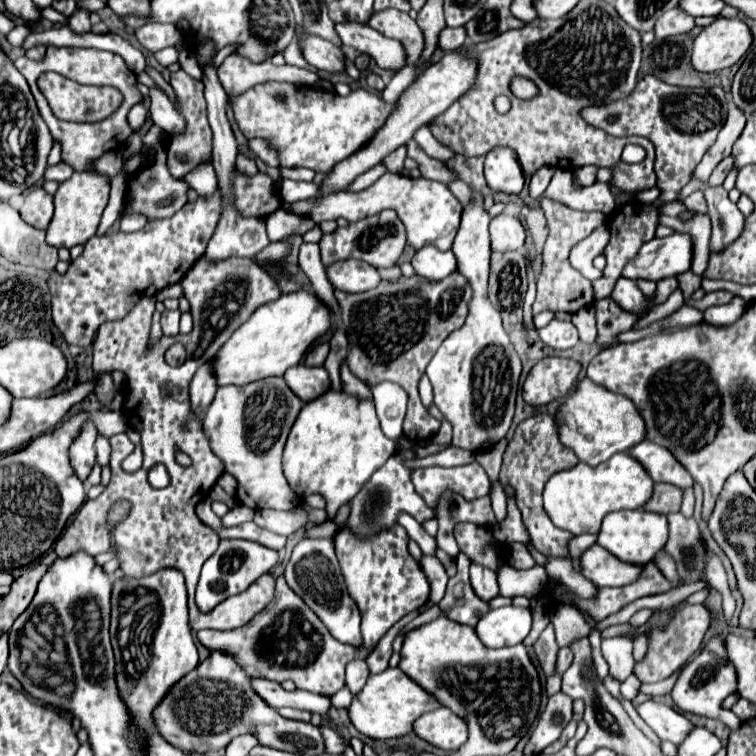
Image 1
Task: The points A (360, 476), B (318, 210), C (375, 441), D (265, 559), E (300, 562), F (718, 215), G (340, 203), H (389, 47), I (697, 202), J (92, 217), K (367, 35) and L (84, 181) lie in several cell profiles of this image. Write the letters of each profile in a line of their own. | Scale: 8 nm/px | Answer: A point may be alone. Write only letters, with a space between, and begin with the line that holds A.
A C
B G
D
E
F
H K
I
J L

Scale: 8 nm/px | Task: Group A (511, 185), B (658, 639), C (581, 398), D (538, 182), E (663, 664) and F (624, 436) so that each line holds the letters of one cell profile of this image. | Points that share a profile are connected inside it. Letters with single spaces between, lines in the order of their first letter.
A
B E
C F
D

